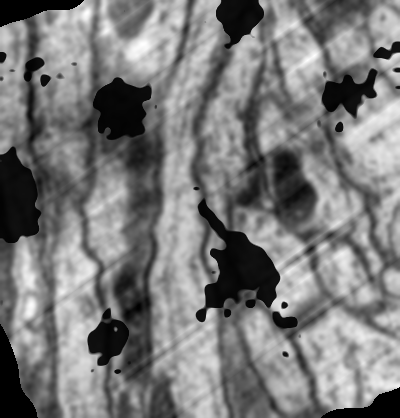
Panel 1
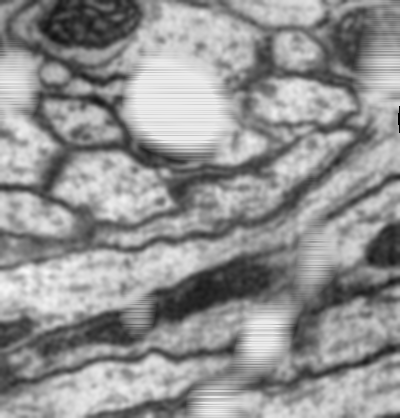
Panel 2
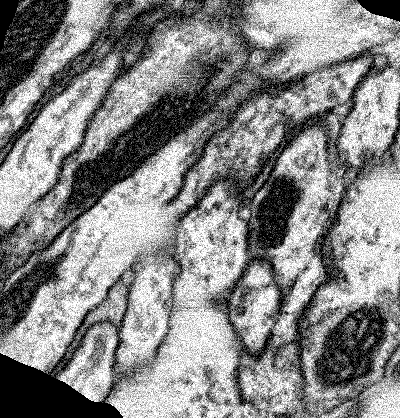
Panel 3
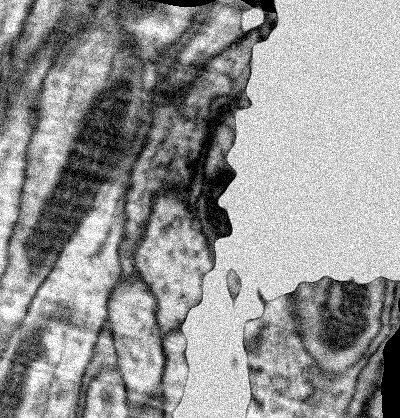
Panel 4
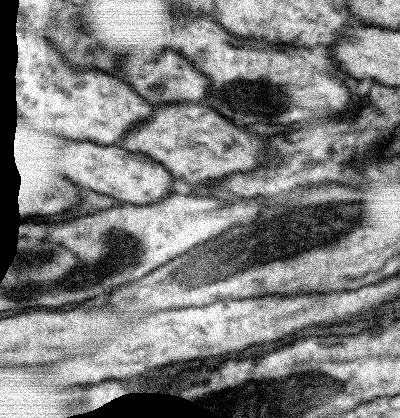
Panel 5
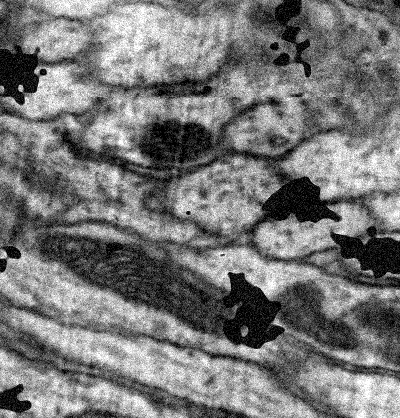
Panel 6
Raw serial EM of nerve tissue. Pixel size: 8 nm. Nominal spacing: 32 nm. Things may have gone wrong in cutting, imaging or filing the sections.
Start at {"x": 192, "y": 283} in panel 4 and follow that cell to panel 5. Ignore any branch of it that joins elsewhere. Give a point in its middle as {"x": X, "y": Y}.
{"x": 197, "y": 145}

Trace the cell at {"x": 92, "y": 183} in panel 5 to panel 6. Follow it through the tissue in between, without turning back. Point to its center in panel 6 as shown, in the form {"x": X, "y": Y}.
{"x": 296, "y": 232}

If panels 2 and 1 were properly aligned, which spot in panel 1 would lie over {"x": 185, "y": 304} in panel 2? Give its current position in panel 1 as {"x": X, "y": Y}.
{"x": 136, "y": 221}

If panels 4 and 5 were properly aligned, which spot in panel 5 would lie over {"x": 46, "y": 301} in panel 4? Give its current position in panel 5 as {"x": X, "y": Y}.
{"x": 133, "y": 264}

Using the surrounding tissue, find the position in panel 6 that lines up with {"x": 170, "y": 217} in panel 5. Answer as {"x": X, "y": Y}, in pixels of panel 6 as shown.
{"x": 254, "y": 268}

